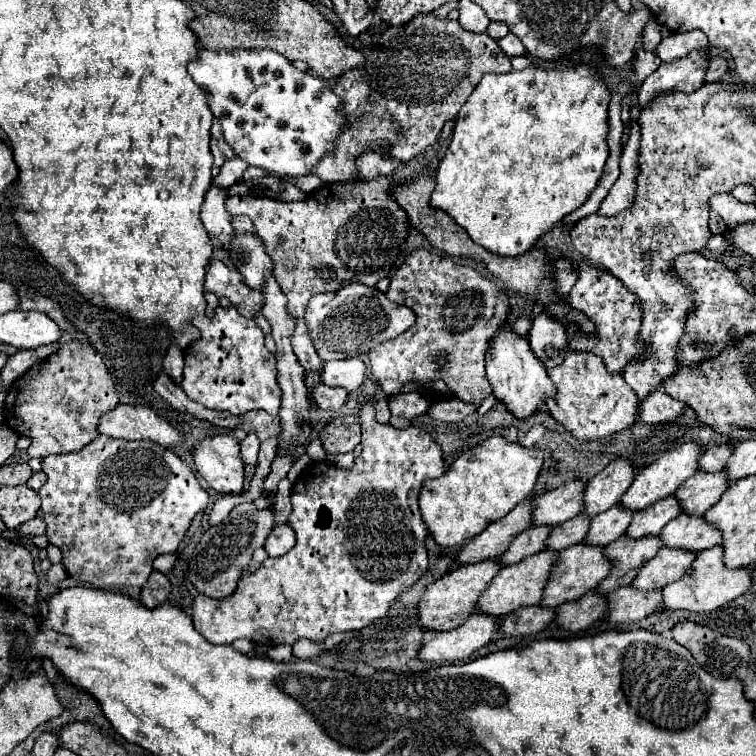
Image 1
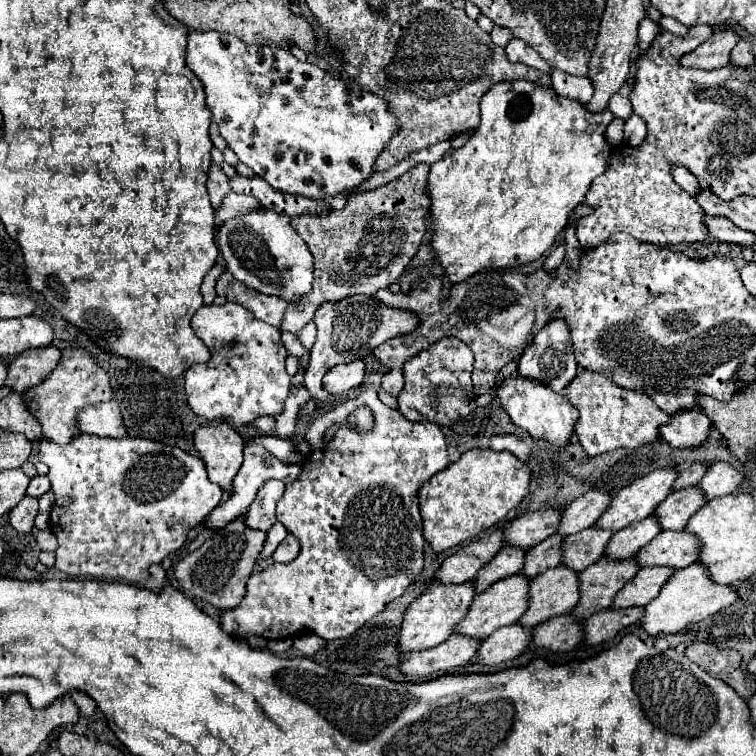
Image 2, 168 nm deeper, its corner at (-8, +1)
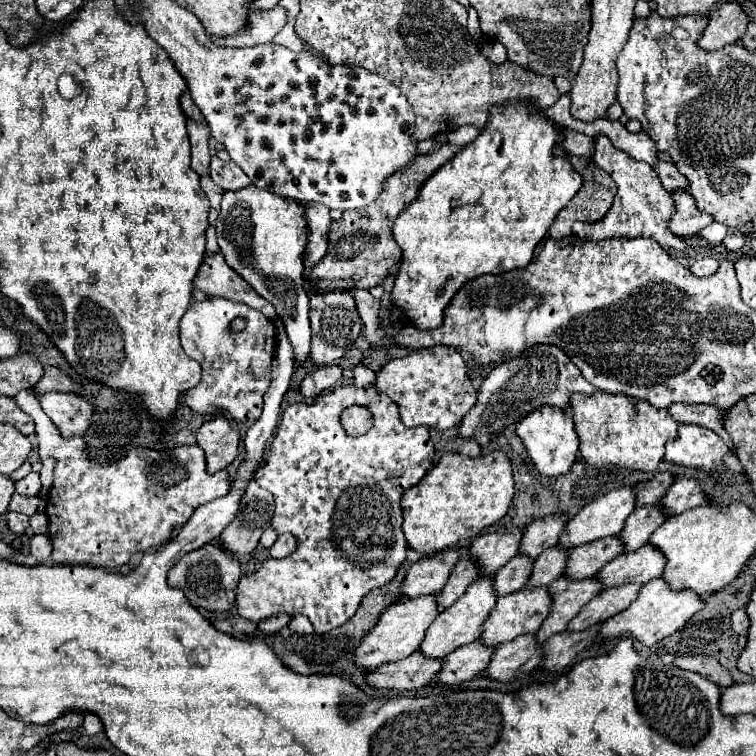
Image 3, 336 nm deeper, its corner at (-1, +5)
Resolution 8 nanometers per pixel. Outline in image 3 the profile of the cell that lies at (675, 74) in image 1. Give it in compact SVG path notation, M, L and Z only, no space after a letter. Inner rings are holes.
M727 1L711 13L709 25L699 39L699 47L705 51L717 51L735 43L741 39L741 35L745 35L747 23L749 15L743 11L743 7L737 1Z

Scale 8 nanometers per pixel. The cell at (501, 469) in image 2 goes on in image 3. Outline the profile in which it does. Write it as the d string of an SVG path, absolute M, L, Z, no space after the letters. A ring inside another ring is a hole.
M501 451L483 457L463 457L447 453L441 461L411 489L403 493L403 533L411 549L431 555L455 547L461 539L479 535L485 527L501 521L513 499L511 461Z

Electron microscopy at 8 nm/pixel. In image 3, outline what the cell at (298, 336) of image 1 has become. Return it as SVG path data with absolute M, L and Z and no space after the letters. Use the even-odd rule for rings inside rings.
M221 253L203 261L195 277L195 287L209 297L225 297L257 311L263 309L263 299L225 263Z

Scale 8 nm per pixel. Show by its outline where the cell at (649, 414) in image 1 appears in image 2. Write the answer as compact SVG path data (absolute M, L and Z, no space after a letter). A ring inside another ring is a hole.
M698 409L698 411L678 411L672 415L670 423L660 427L660 435L672 447L694 447L706 441L712 421Z

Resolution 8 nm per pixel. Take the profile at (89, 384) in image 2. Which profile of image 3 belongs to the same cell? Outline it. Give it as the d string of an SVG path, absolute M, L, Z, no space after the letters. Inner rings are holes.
M49 367L43 375L43 379L35 385L37 393L47 393L47 391L79 391L79 383L71 381L69 377L65 377L57 367Z

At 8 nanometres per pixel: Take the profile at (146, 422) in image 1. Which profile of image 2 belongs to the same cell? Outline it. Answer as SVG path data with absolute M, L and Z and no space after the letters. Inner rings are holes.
M116 401L84 407L78 413L78 425L80 425L80 431L98 435L98 437L114 437L114 439L120 437L122 439L128 435L126 425L122 421L120 405Z

